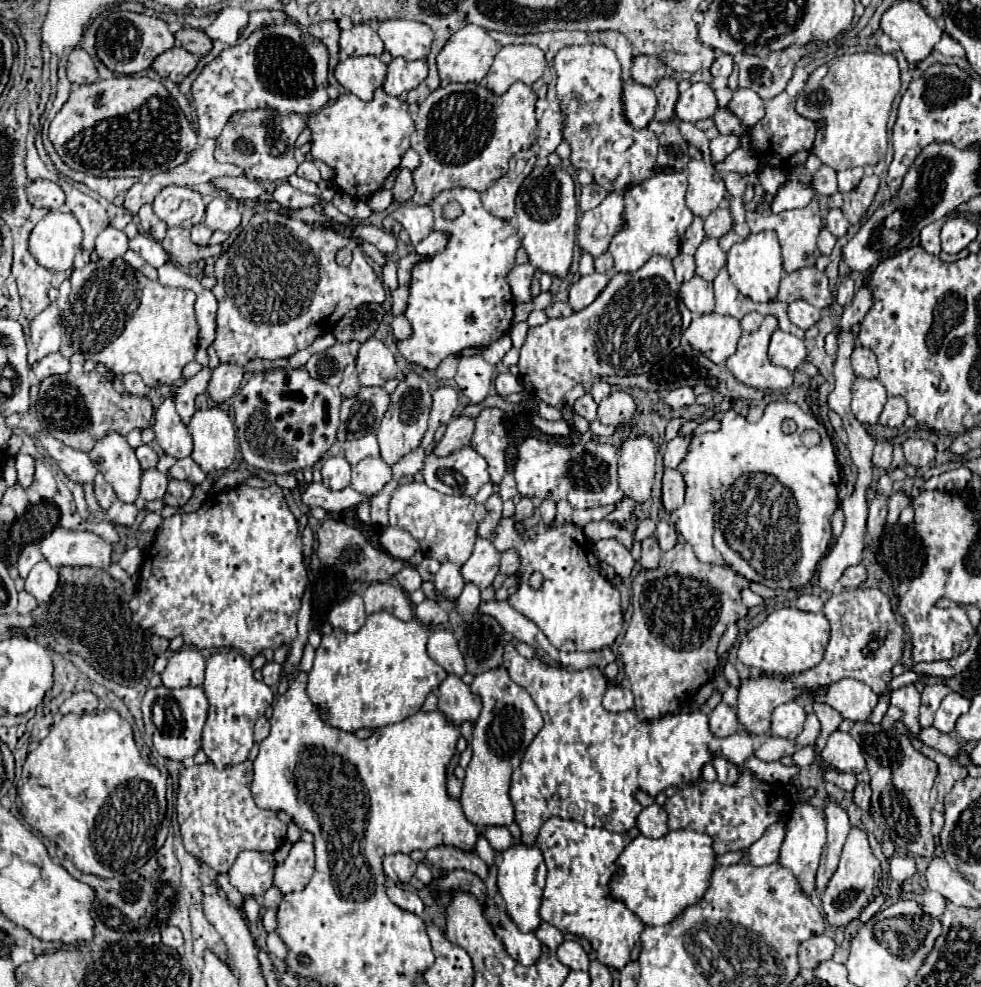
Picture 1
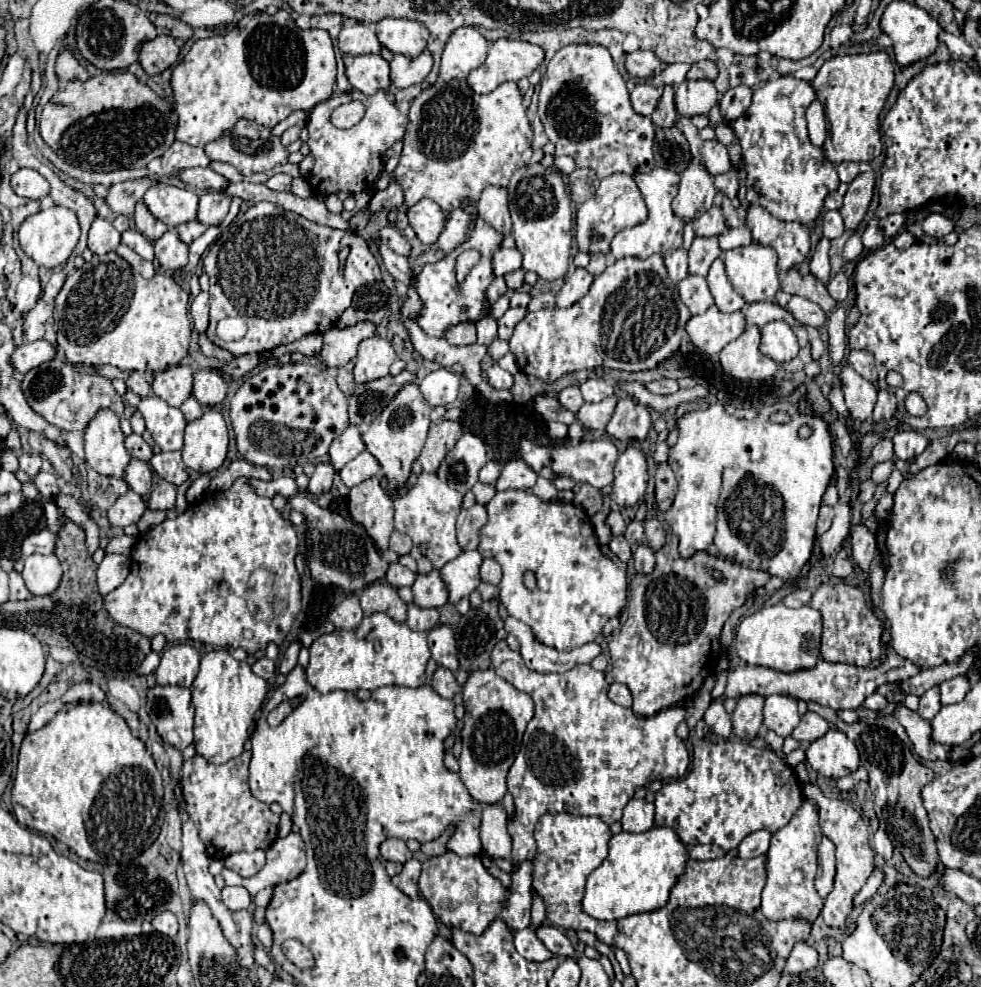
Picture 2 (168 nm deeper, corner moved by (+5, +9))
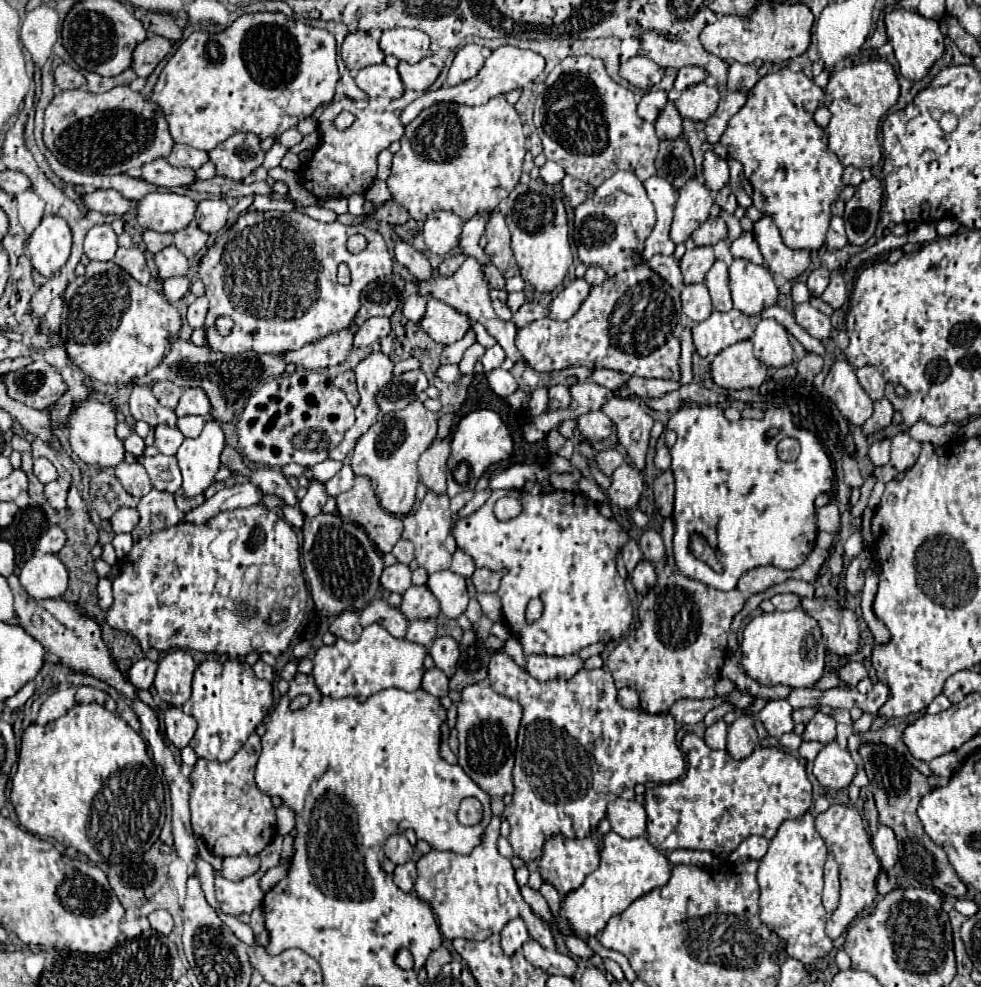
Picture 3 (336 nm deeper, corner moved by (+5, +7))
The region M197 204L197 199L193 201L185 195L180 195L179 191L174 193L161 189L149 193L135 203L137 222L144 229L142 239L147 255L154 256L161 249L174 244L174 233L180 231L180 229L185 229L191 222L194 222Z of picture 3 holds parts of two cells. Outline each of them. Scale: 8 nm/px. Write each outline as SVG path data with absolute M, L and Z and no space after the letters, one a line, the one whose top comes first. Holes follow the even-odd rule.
M158 189L135 203L137 222L144 230L175 233L194 222L198 201L180 192Z
M144 230L142 239L147 255L154 256L161 249L174 244L174 233L157 233L154 230Z

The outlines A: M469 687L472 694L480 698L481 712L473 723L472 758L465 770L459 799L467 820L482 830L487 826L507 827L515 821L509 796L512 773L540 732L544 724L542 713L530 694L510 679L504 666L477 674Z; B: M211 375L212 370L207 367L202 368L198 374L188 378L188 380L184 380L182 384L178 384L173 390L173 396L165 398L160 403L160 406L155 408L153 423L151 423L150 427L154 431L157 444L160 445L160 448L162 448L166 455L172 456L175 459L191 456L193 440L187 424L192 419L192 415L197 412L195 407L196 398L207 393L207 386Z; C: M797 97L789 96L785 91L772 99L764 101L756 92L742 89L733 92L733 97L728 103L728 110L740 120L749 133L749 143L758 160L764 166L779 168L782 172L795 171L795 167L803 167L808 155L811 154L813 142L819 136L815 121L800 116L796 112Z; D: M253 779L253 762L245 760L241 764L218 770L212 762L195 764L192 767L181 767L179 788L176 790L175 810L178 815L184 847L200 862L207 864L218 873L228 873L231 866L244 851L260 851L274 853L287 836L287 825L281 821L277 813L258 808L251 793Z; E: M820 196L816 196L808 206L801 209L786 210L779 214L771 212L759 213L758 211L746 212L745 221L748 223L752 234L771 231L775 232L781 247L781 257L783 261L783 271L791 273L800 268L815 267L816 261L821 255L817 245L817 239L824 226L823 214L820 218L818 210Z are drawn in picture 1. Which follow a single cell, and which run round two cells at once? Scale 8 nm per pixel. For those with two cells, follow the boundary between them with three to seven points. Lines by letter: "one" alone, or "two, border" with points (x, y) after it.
A: one
B: two, border (172, 396), (174, 409), (186, 425)
C: two, border (765, 101), (763, 103), (763, 116), (748, 130)
D: one
E: one

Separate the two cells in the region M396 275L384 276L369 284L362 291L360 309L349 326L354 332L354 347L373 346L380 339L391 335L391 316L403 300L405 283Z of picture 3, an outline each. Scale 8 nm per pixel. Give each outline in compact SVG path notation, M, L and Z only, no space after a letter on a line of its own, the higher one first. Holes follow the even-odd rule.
M396 275L384 276L362 291L360 309L349 326L351 332L356 332L356 329L371 317L391 318L403 300L401 295L405 291L405 283L401 278Z
M371 317L371 319L367 319L354 332L354 347L373 346L380 339L391 335L392 328L390 317Z

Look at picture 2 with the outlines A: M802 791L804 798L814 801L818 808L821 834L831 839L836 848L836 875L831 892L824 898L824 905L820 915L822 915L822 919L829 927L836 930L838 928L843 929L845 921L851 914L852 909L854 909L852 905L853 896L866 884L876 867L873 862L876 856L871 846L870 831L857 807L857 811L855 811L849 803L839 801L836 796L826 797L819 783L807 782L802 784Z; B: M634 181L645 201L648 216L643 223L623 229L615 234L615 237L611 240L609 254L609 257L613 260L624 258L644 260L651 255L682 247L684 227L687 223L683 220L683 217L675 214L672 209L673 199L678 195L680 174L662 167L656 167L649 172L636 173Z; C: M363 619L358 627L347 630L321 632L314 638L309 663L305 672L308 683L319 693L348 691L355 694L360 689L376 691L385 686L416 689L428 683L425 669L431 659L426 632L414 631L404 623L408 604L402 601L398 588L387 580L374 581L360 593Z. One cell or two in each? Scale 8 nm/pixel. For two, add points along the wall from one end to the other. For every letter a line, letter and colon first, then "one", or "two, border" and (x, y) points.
A: one
B: one
C: two, border (364, 616), (370, 612), (383, 611), (396, 621), (403, 622)

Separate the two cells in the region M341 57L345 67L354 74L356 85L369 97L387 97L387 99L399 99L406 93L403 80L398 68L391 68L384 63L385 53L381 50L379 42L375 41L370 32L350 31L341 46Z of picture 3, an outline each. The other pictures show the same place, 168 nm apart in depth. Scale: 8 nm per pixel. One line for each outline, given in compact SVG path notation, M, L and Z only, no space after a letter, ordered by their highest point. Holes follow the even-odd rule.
M359 30L347 34L340 53L345 67L353 74L367 66L383 63L386 58L370 32Z
M384 62L370 65L354 73L356 85L369 97L399 99L406 93L398 68L391 68Z

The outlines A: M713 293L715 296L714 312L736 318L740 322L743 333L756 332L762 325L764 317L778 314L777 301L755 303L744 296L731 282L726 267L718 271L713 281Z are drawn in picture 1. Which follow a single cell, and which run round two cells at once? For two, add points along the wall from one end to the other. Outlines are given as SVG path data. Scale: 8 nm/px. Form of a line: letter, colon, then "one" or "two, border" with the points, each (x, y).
A: two, border (764, 316), (758, 311), (750, 311), (738, 320)

